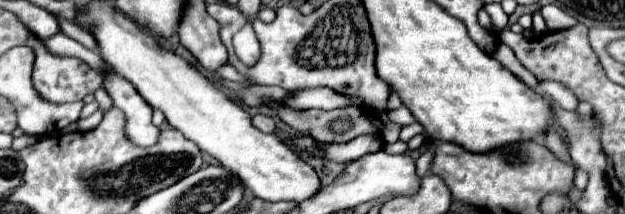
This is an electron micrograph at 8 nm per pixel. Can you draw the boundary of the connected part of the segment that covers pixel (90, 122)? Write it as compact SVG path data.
M97 109L93 115L89 115L85 119L79 119L79 131L91 131L91 129L95 129L99 125L101 117L103 117L103 111Z

